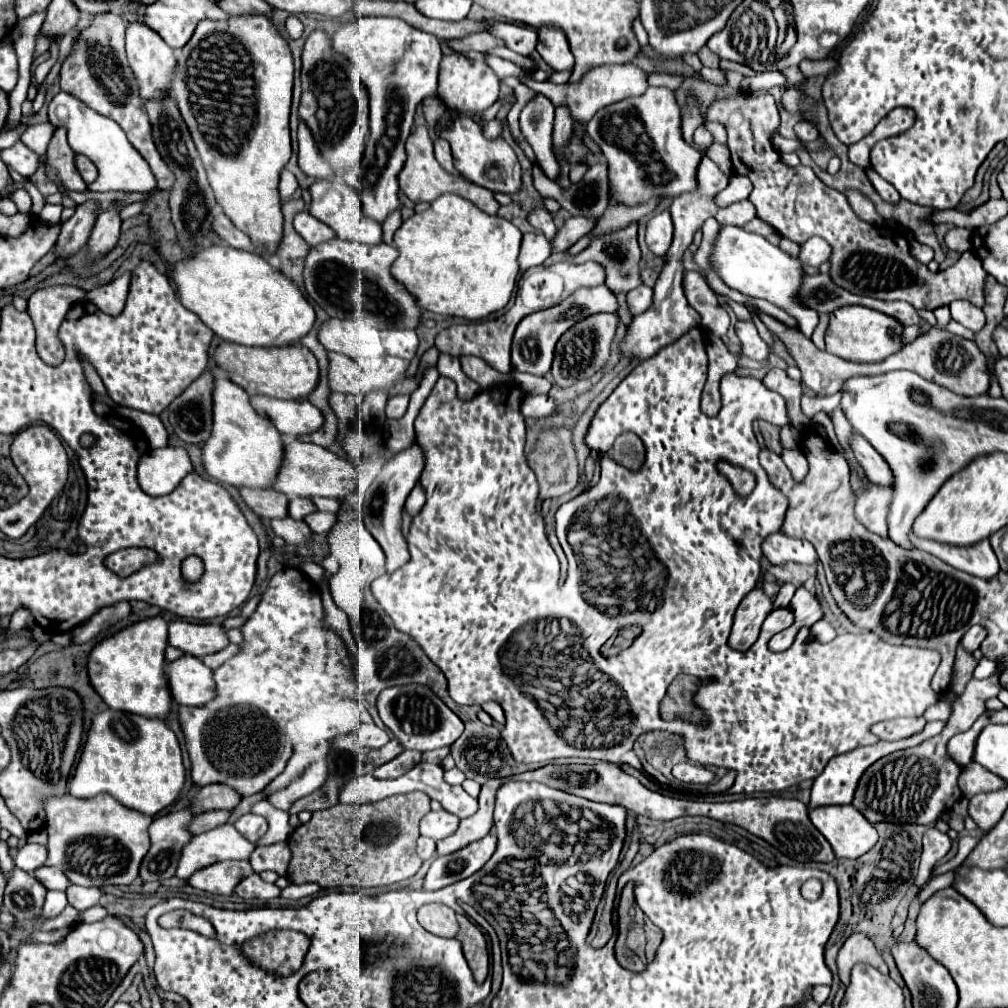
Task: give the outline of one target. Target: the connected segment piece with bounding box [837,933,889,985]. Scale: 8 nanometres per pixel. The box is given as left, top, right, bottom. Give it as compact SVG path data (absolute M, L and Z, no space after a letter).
M855 933L851 935L845 945L841 947L839 951L839 957L837 957L837 965L839 965L839 977L843 981L843 985L849 985L849 977L851 977L851 969L857 965L857 963L869 963L869 965L875 965L881 973L889 973L887 969L887 963L883 961L883 957L879 955L879 951L875 949L873 941L869 937L865 937L863 933Z

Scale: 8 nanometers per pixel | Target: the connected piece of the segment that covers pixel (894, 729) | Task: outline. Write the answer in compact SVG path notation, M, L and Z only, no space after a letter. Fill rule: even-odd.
M923 716L914 719L892 719L878 722L871 727L871 733L885 741L901 741L922 731L926 724Z

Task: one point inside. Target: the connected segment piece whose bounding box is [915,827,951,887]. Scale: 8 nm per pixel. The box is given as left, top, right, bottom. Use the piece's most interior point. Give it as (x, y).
(936, 845)

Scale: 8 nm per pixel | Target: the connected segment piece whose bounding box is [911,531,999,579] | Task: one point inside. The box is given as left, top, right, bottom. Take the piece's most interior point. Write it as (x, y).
(979, 560)

